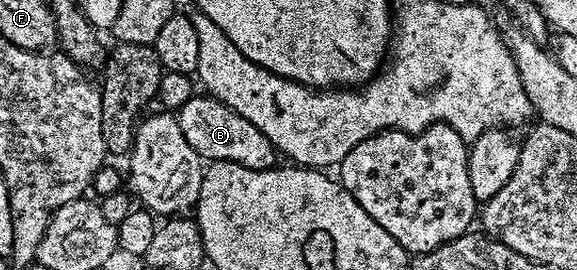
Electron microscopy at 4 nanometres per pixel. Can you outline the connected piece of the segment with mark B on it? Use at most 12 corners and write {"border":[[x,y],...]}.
{"border":[[208,94],[176,109],[202,161],[278,163],[263,130]]}

